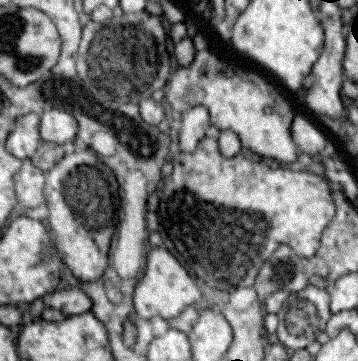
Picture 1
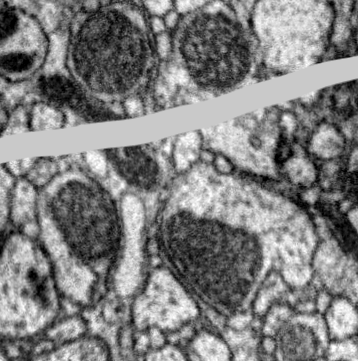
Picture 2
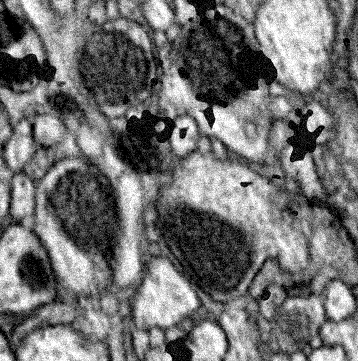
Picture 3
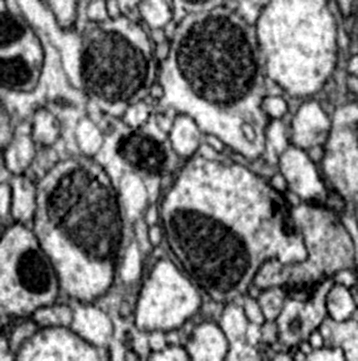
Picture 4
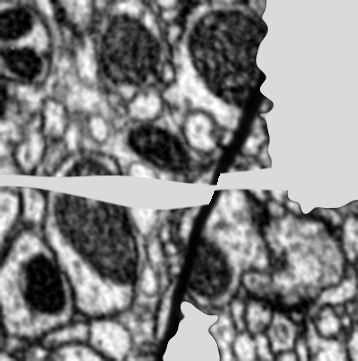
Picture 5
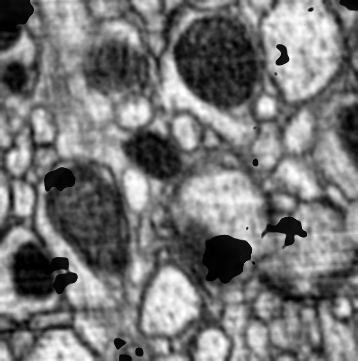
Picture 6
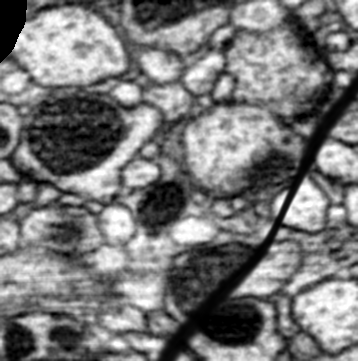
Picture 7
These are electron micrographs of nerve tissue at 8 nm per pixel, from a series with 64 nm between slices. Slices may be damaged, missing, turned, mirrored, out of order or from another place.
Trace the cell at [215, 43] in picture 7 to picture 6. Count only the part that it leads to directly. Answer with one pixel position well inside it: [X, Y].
[332, 194]

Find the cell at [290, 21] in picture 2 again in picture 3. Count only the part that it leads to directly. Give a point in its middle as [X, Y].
[296, 31]

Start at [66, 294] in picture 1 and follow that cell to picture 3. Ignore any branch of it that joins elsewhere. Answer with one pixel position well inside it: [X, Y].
[52, 314]

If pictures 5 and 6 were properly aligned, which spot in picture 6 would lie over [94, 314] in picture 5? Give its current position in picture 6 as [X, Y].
[78, 301]

